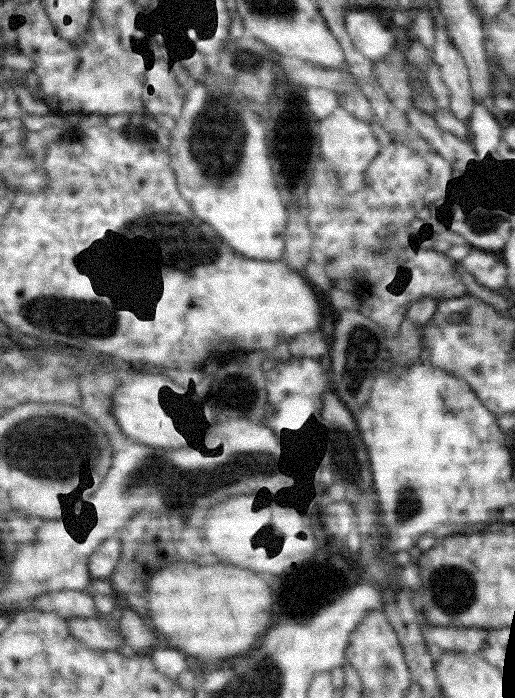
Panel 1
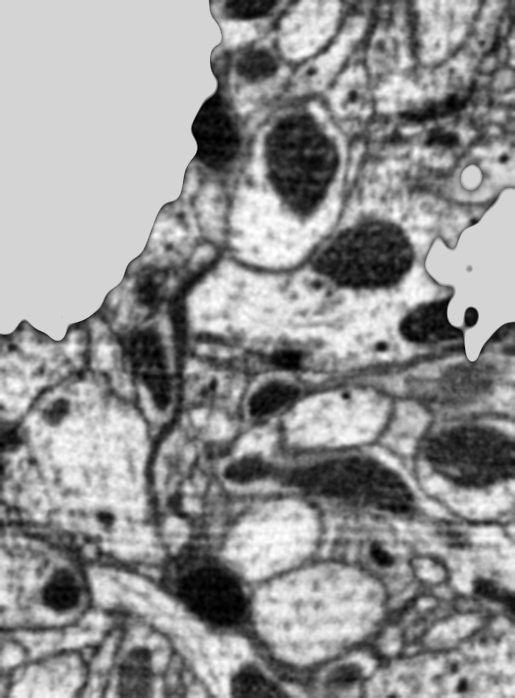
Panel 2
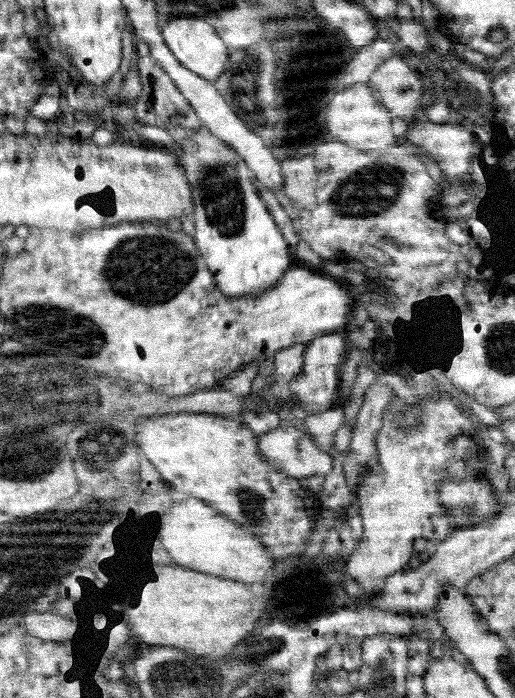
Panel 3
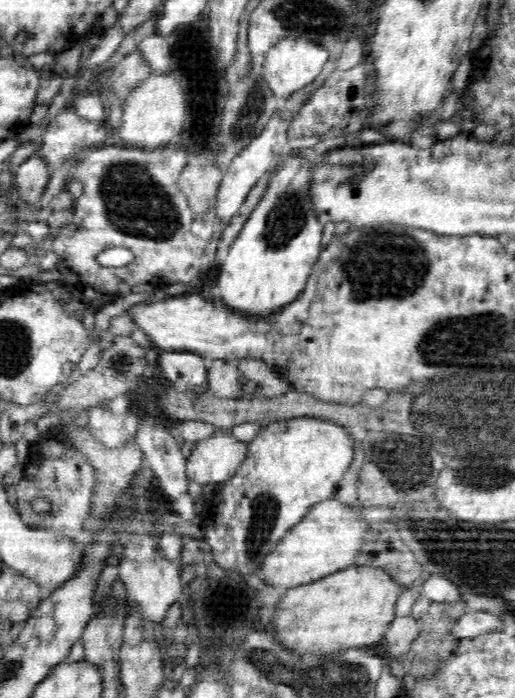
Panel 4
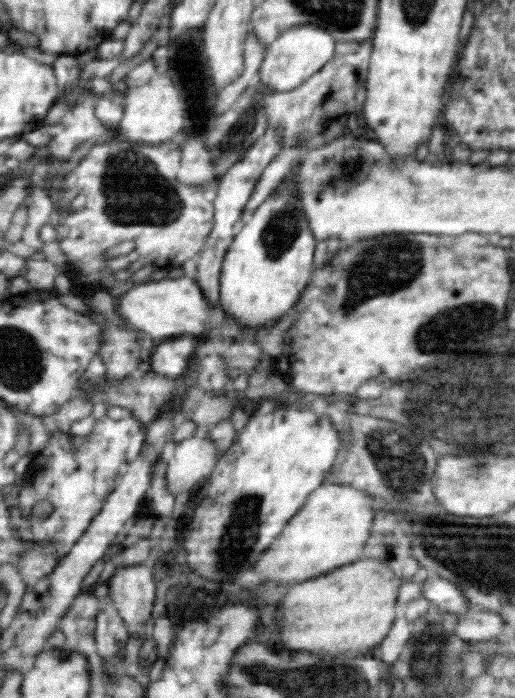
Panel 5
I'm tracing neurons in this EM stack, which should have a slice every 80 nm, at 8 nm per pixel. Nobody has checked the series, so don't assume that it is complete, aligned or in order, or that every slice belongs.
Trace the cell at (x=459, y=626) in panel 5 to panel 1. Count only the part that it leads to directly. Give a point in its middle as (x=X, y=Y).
(x=95, y=635)

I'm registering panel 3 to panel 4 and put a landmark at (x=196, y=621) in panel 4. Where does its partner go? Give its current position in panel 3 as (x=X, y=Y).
(x=332, y=612)

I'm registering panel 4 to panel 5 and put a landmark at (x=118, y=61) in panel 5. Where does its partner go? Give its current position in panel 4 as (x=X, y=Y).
(x=107, y=58)

